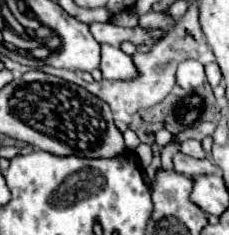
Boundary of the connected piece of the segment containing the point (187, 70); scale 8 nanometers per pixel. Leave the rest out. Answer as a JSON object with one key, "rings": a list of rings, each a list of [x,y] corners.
{"rings":[[[187,59],[177,69],[177,85],[183,89],[195,89],[205,81],[203,65],[195,59]]]}

